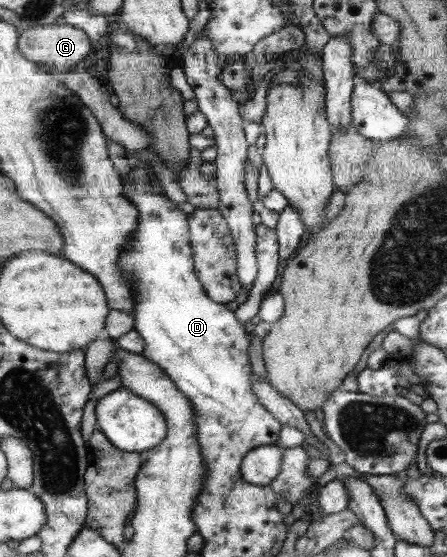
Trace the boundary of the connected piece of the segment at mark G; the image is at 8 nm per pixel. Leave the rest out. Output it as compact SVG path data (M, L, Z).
M63 21L57 25L31 26L29 28L24 25L18 33L19 50L28 59L47 65L49 70L56 74L80 69L85 58L89 56L91 51L94 51L90 38L87 38L87 34L83 30Z

